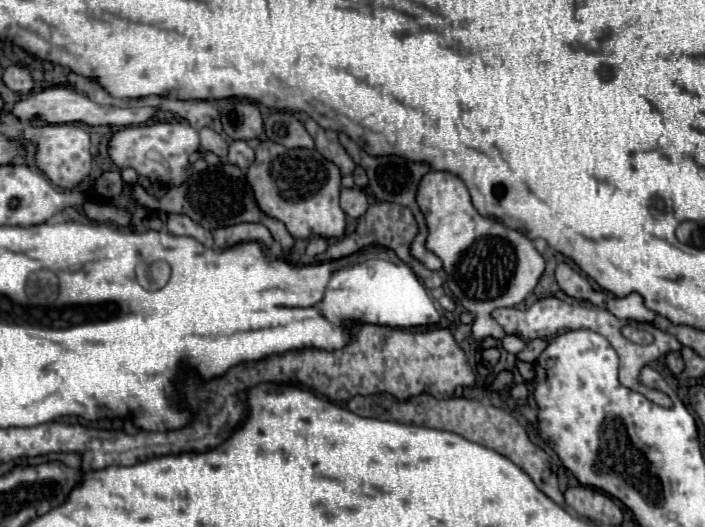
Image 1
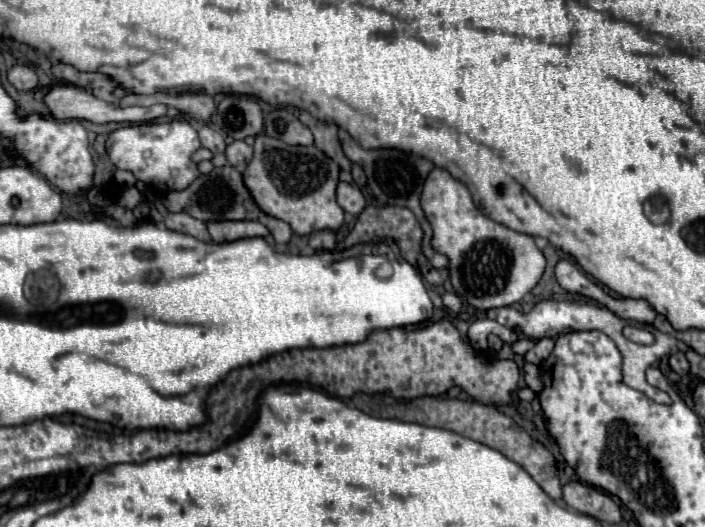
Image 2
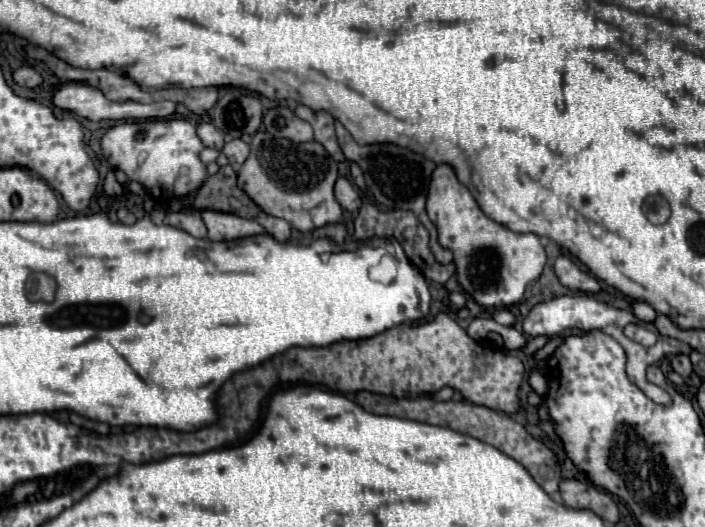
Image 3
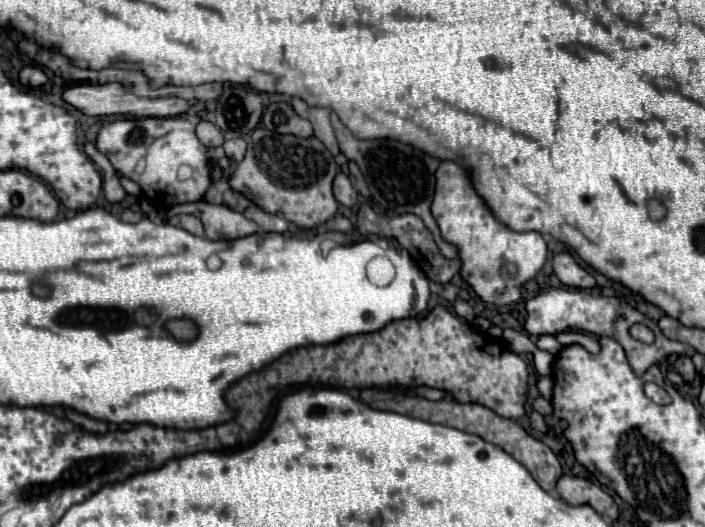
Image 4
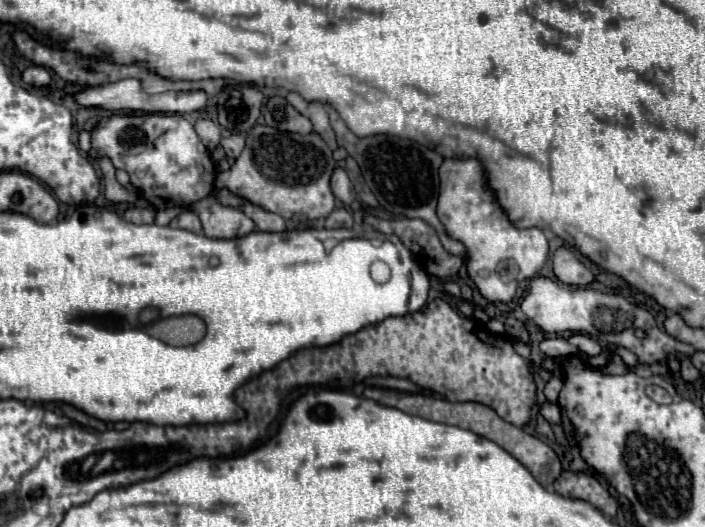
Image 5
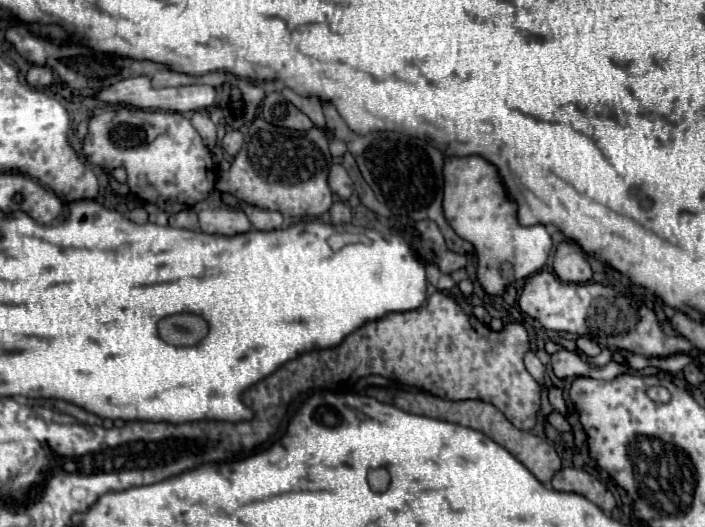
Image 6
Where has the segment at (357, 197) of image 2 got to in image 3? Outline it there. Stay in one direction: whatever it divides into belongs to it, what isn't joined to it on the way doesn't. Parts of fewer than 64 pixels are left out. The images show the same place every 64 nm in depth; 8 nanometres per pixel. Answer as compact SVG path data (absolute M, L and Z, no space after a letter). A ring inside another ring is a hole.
M338 178L338 182L336 182L336 200L348 212L356 212L362 206L362 198L360 198L358 188L346 178Z

